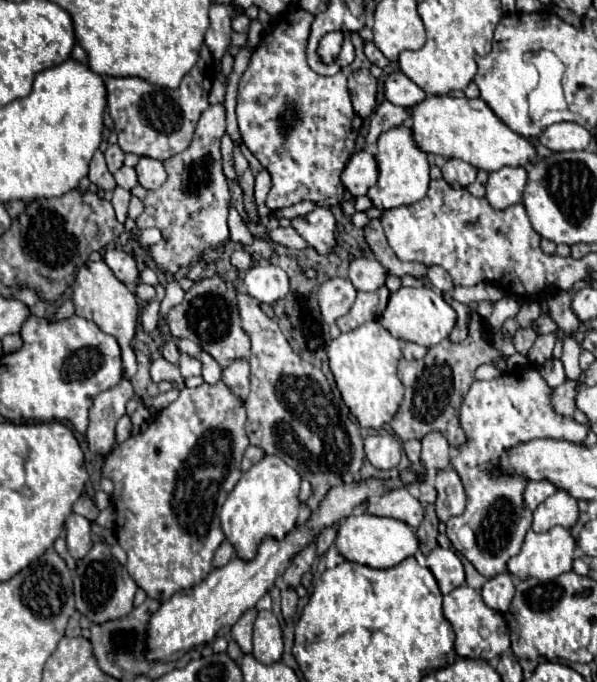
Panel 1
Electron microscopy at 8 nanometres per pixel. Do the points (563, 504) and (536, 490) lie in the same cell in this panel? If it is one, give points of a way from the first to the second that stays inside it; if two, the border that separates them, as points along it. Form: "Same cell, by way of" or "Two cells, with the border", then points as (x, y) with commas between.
Two cells, with the border (533, 512), (545, 499), (548, 499), (558, 490)

